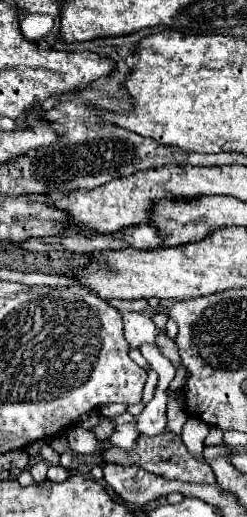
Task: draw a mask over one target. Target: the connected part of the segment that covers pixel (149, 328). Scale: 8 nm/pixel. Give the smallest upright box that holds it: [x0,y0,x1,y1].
[123,313,155,349]

